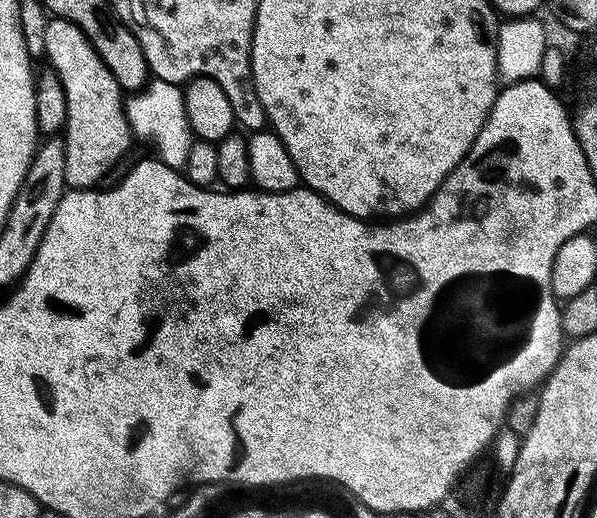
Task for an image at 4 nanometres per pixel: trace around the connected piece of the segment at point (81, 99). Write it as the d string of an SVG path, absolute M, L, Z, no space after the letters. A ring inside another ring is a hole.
M49 19L46 26L46 60L52 63L64 91L65 182L69 189L96 188L112 167L133 147L128 125L126 96L119 82L106 70L86 34L74 22Z

